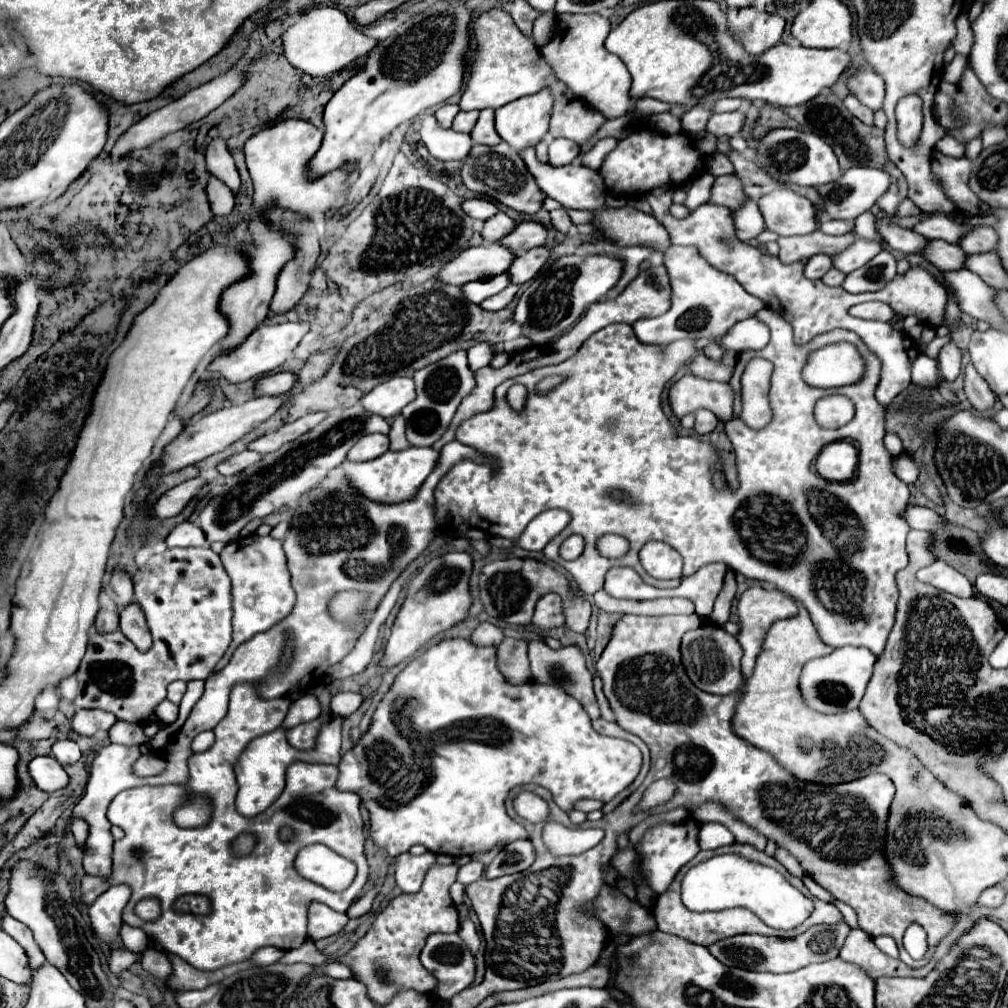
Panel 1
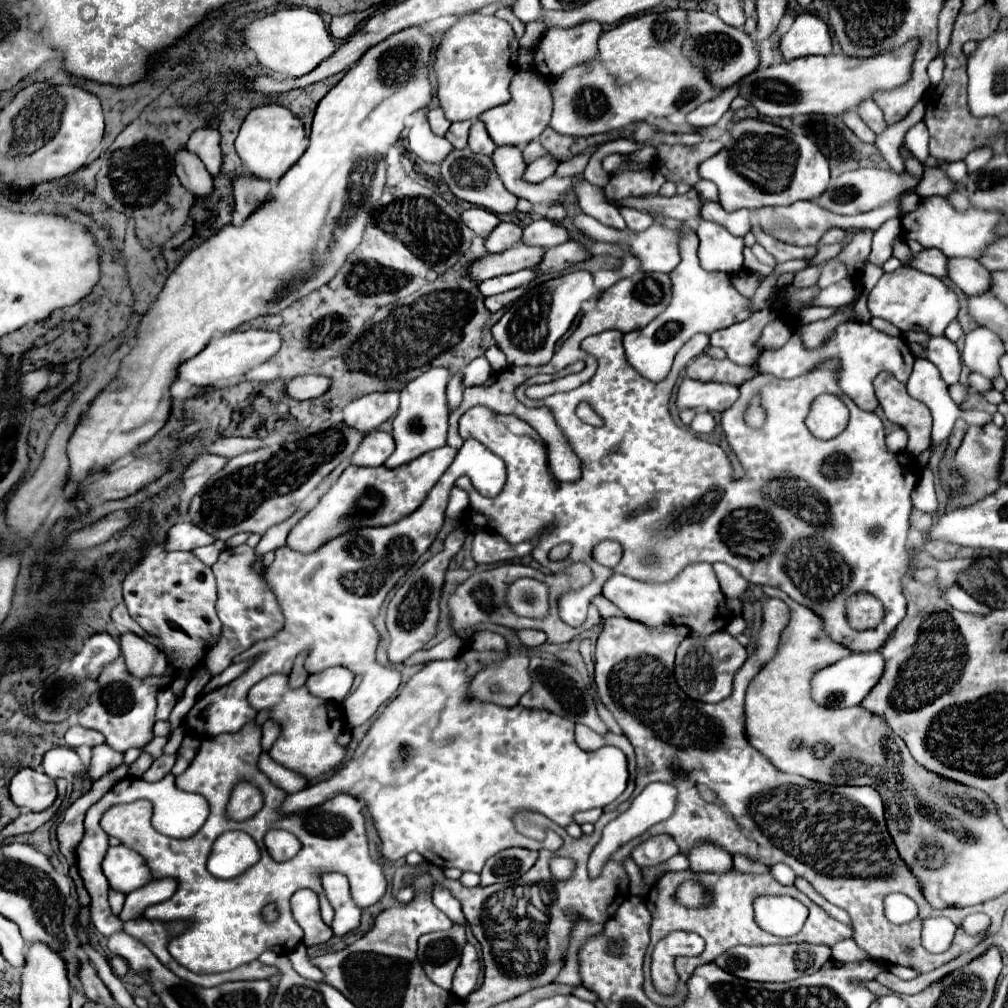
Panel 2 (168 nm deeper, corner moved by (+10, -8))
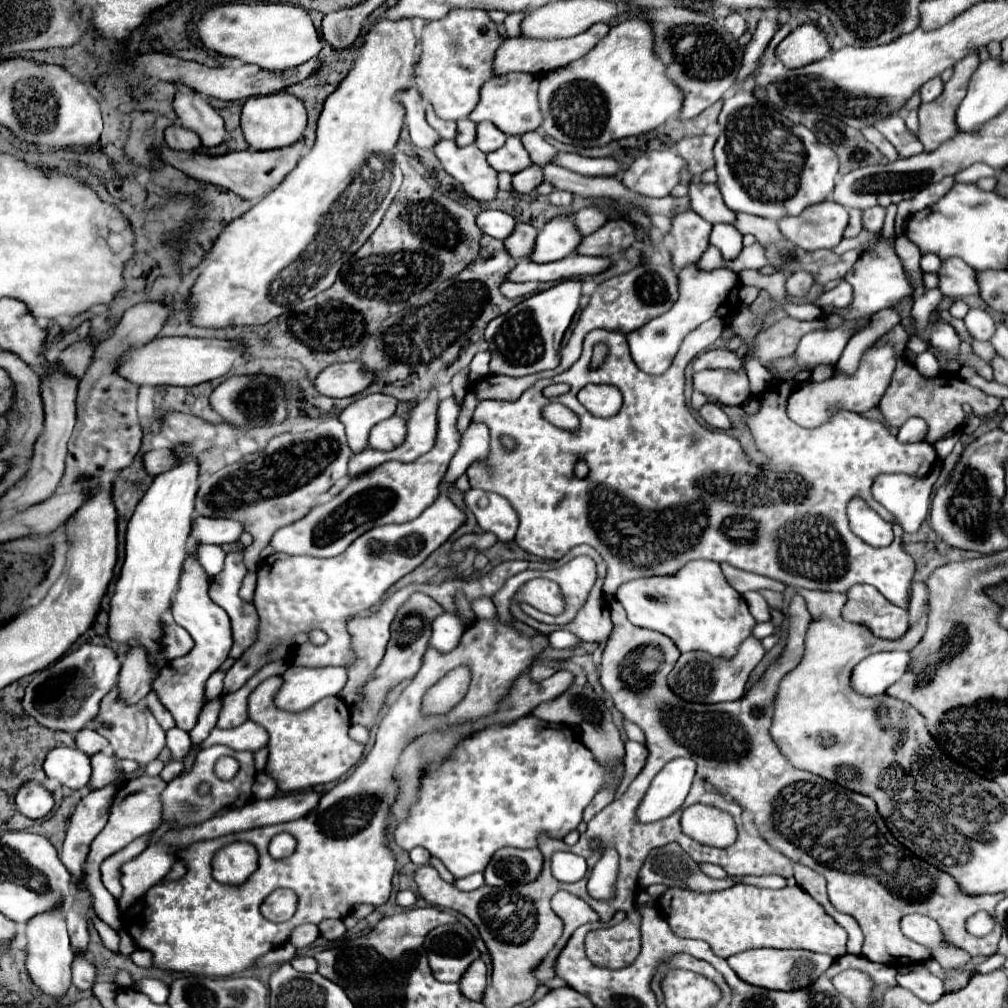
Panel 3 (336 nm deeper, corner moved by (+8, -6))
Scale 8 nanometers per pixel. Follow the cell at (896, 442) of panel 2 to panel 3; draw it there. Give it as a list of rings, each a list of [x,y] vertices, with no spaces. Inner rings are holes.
[[[910,418],[900,426],[898,440],[900,442],[918,442],[918,440],[924,440],[926,432],[928,432],[928,426],[922,418]]]

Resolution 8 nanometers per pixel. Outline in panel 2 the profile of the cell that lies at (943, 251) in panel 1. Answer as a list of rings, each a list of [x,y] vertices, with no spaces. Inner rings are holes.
[[[950,258],[948,278],[968,296],[988,292],[988,284],[990,284],[990,272],[978,260],[972,258],[956,258],[956,260]]]

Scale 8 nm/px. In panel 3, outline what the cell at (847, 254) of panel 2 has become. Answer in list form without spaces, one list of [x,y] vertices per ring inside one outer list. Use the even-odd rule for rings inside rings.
[[[872,206],[864,210],[864,228],[868,232],[880,232],[884,224],[884,216],[886,216],[886,208],[882,206]]]

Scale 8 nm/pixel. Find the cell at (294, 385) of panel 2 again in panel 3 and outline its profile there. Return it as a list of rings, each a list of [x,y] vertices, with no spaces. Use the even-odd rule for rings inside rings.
[[[344,362],[328,366],[314,380],[314,386],[324,396],[348,398],[366,390],[372,382],[374,382],[374,372],[364,370],[360,362]]]

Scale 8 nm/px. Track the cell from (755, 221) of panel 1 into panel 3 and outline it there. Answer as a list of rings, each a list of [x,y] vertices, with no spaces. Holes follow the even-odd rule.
[[[700,180],[690,182],[690,206],[696,214],[700,214],[710,224],[732,224],[736,214],[724,204],[720,190],[716,184],[702,184]]]

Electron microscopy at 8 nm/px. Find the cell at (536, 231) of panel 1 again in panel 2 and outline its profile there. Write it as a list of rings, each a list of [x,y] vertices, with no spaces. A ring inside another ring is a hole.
[[[546,218],[534,220],[522,232],[522,244],[536,244],[538,248],[552,248],[568,240],[568,228],[564,224],[550,222]]]

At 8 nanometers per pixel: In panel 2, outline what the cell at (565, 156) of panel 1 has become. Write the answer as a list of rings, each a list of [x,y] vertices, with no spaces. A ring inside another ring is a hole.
[[[552,154],[540,156],[540,158],[534,160],[532,164],[528,164],[524,178],[526,178],[528,182],[532,182],[532,184],[538,184],[538,182],[546,180],[548,176],[552,176],[554,170],[558,168],[558,164],[560,164],[560,160],[558,160],[556,156],[552,156]]]

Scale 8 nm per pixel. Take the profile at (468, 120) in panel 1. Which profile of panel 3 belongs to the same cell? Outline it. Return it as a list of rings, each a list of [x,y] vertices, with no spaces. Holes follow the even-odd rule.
[[[468,118],[458,120],[458,136],[456,136],[456,144],[458,146],[468,146],[476,140],[476,124]]]

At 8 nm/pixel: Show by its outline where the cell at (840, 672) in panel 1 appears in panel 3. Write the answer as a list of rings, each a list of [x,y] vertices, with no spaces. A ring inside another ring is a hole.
[[[878,652],[864,658],[854,668],[850,682],[858,694],[866,696],[884,694],[886,686],[898,682],[898,678],[902,678],[908,666],[910,666],[908,652]]]

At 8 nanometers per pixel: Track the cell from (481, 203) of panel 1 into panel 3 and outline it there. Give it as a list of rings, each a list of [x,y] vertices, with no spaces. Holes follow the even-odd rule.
[[[486,210],[478,214],[476,222],[484,234],[498,240],[506,240],[506,236],[510,236],[510,232],[516,226],[516,220],[510,214],[500,212],[500,210]]]

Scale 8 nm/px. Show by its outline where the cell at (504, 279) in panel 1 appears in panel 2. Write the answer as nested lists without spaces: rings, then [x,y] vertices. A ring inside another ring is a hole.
[[[520,270],[520,272],[514,272],[514,274],[506,274],[506,276],[496,276],[492,280],[484,280],[478,284],[478,292],[488,298],[488,296],[496,296],[496,294],[502,294],[502,292],[508,292],[508,290],[514,290],[518,286],[524,286],[526,282],[534,280],[536,278],[536,272],[534,270]]]

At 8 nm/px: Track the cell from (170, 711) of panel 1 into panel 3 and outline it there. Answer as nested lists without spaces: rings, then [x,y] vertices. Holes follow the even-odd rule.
[[[172,728],[172,730],[166,732],[166,744],[168,744],[174,760],[182,760],[190,752],[190,748],[192,748],[188,732],[184,732],[180,728]]]

